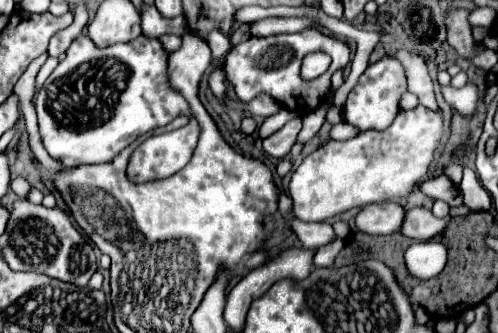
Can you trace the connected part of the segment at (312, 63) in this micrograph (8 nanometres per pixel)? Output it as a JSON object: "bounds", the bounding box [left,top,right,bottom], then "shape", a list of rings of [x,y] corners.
{"bounds":[302,52,330,80],"shape":[[[310,52],[304,56],[304,62],[302,62],[302,78],[306,80],[312,80],[320,74],[324,74],[330,66],[330,56],[326,52]]]}

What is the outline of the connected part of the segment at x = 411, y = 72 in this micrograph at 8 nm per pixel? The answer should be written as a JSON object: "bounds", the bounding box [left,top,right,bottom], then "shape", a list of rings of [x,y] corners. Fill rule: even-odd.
{"bounds":[392,48,438,110],"shape":[[[400,48],[392,58],[396,58],[402,64],[406,80],[408,80],[408,90],[418,96],[420,104],[426,108],[438,110],[438,104],[434,98],[434,86],[432,86],[432,80],[428,76],[426,60],[420,54],[414,54],[414,52],[404,50],[404,48]]]}

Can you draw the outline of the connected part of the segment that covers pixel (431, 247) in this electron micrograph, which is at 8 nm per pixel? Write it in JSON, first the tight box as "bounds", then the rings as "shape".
{"bounds":[406,242,446,280],"shape":[[[416,242],[412,244],[406,254],[406,266],[412,276],[428,280],[442,272],[446,264],[446,246],[440,242]]]}

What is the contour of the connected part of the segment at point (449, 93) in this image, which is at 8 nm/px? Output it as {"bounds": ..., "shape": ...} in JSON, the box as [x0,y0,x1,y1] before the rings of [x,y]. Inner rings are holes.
{"bounds":[442,82,480,118],"shape":[[[468,82],[462,88],[446,86],[446,88],[442,88],[442,96],[464,118],[472,118],[476,114],[476,108],[478,108],[478,102],[480,102],[480,92],[478,92],[478,86],[474,82]]]}

